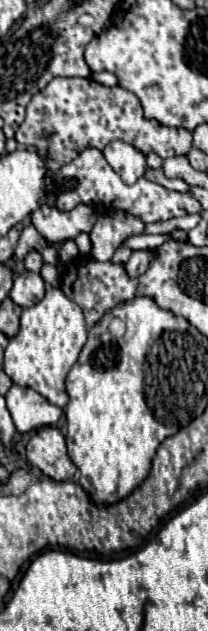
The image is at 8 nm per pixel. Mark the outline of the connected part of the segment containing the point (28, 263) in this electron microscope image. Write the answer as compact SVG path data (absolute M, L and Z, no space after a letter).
M33 250L33 252L29 252L29 254L27 254L27 258L25 258L25 268L27 268L27 270L31 270L31 272L35 272L35 274L41 270L41 266L43 266L43 264L45 264L45 262L43 262L41 254L39 254L39 252L35 252L35 250Z

